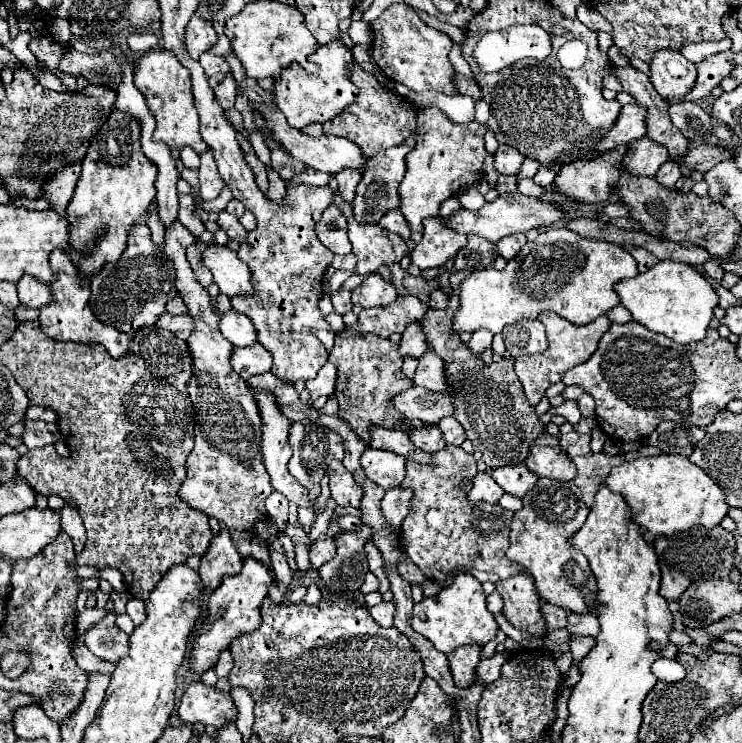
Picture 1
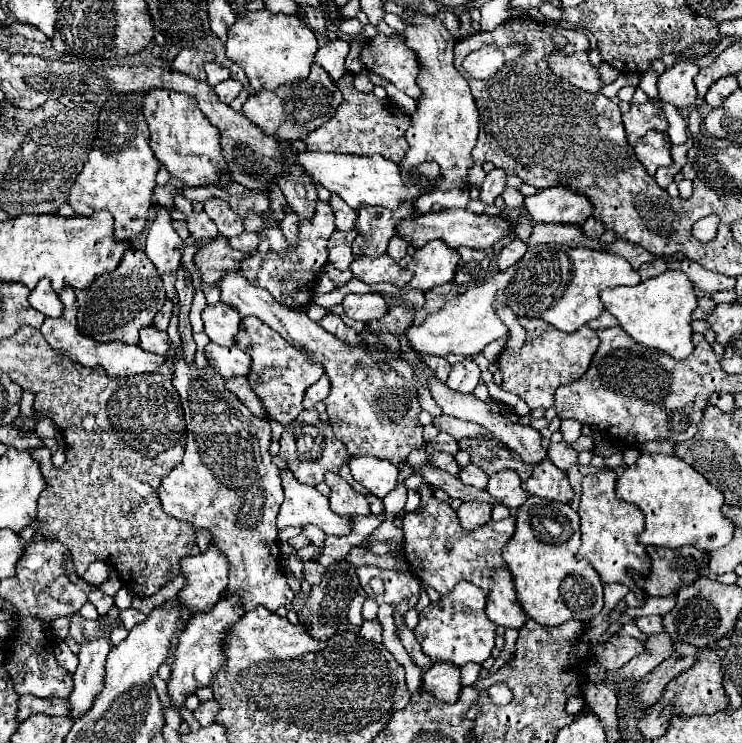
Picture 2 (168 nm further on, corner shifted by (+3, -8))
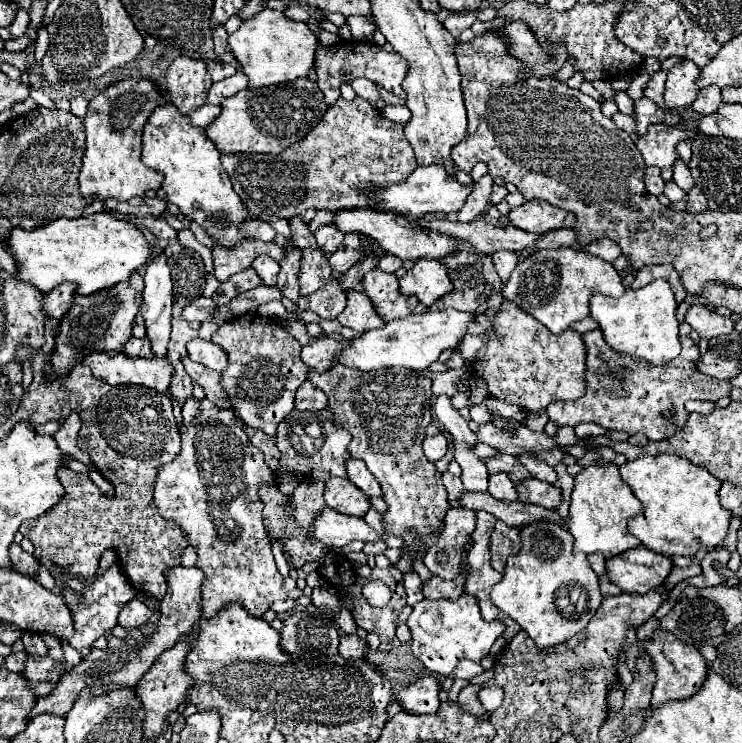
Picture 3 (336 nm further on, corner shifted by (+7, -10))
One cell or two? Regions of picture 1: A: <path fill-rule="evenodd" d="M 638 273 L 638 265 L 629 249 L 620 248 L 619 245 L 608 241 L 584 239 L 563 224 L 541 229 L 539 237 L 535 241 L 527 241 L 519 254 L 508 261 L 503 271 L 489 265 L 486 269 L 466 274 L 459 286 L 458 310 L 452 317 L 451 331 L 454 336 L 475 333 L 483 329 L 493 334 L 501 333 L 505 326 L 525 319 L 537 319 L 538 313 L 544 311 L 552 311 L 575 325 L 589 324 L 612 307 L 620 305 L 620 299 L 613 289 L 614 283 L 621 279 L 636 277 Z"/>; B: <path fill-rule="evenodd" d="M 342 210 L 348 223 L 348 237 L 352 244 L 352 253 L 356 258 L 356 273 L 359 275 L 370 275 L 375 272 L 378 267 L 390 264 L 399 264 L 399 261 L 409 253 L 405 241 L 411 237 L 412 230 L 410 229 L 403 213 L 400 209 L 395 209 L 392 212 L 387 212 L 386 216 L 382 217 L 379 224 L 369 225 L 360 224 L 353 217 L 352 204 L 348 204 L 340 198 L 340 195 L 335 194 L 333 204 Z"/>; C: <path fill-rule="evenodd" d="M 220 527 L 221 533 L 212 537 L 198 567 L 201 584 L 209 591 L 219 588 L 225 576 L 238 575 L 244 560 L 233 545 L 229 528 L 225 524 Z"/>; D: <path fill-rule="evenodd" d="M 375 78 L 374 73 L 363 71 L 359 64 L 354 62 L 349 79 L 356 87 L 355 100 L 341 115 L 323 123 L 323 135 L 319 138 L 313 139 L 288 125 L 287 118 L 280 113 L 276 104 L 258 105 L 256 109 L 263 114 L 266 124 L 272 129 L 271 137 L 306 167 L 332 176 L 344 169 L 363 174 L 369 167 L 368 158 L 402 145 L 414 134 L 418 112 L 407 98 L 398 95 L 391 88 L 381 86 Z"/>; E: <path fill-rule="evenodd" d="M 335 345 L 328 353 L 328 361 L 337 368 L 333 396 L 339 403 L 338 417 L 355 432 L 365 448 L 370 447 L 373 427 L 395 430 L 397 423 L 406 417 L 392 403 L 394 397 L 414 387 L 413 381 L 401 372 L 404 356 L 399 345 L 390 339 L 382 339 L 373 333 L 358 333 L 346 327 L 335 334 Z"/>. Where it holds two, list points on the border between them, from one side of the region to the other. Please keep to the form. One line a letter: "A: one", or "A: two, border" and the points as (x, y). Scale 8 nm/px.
A: one
B: two, border (378, 225), (390, 232), (395, 232), (404, 241)
C: one
D: two, border (323, 135), (348, 138), (368, 157)
E: one

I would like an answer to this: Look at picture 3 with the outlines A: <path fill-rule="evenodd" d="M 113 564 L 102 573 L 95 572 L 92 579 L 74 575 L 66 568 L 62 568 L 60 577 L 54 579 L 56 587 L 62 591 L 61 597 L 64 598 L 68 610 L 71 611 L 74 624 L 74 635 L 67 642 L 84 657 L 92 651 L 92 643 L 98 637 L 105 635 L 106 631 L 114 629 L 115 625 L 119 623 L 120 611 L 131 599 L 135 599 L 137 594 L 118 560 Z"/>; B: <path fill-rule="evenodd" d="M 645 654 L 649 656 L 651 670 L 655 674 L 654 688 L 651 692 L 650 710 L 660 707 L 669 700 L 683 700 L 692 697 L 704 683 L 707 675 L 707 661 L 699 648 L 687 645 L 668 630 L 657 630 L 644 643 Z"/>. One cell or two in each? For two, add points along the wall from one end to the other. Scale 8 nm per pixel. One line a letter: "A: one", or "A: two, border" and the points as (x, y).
A: one
B: one

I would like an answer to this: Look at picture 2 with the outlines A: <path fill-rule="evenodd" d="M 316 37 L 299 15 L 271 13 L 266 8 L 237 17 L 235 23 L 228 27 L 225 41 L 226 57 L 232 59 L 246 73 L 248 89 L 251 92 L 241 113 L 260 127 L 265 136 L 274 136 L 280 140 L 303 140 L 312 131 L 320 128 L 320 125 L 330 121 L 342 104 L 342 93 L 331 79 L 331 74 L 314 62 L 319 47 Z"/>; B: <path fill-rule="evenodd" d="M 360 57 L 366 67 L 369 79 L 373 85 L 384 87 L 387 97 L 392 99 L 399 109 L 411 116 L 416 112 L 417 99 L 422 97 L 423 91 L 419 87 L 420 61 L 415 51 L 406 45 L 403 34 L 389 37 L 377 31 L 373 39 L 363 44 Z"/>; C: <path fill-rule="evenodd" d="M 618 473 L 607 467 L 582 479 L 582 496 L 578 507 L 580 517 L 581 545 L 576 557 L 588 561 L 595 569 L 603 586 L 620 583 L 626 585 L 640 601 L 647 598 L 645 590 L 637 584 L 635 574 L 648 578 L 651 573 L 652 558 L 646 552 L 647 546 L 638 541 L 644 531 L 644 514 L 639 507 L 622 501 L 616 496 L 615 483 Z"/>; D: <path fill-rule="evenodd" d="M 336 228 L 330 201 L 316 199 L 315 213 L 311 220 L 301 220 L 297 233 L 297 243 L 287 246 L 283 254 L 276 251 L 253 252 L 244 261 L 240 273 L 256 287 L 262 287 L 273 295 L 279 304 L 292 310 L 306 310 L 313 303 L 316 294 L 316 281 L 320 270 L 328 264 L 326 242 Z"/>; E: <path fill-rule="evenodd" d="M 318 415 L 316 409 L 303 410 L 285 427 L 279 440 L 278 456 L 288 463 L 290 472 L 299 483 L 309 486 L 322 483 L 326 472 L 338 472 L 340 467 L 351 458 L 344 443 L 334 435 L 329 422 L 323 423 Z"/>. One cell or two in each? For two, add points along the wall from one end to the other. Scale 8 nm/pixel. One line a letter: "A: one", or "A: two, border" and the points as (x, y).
A: two, border (313, 61), (304, 79), (281, 84), (274, 89), (262, 88), (251, 93)
B: two, border (368, 71), (389, 80), (402, 92), (416, 99)
C: one
D: one
E: one

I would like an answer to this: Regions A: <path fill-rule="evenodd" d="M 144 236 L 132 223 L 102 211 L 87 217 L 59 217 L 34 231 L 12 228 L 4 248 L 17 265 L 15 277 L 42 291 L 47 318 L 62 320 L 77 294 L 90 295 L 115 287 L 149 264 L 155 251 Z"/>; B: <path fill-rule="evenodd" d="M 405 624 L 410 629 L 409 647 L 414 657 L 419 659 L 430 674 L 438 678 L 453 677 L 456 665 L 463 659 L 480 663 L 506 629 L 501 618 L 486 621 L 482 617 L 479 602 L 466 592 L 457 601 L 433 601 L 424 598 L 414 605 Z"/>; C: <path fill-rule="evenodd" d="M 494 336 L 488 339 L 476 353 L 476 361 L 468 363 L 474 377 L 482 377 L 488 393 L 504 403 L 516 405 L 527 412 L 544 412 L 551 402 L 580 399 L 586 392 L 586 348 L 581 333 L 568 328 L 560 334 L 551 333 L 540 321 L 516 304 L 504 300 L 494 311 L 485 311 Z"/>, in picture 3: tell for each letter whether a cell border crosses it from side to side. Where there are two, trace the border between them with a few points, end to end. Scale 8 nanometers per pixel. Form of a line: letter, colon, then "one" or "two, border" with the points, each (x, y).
A: two, border (77, 293), (76, 287), (71, 282), (62, 282), (43, 294)
B: one
C: one

